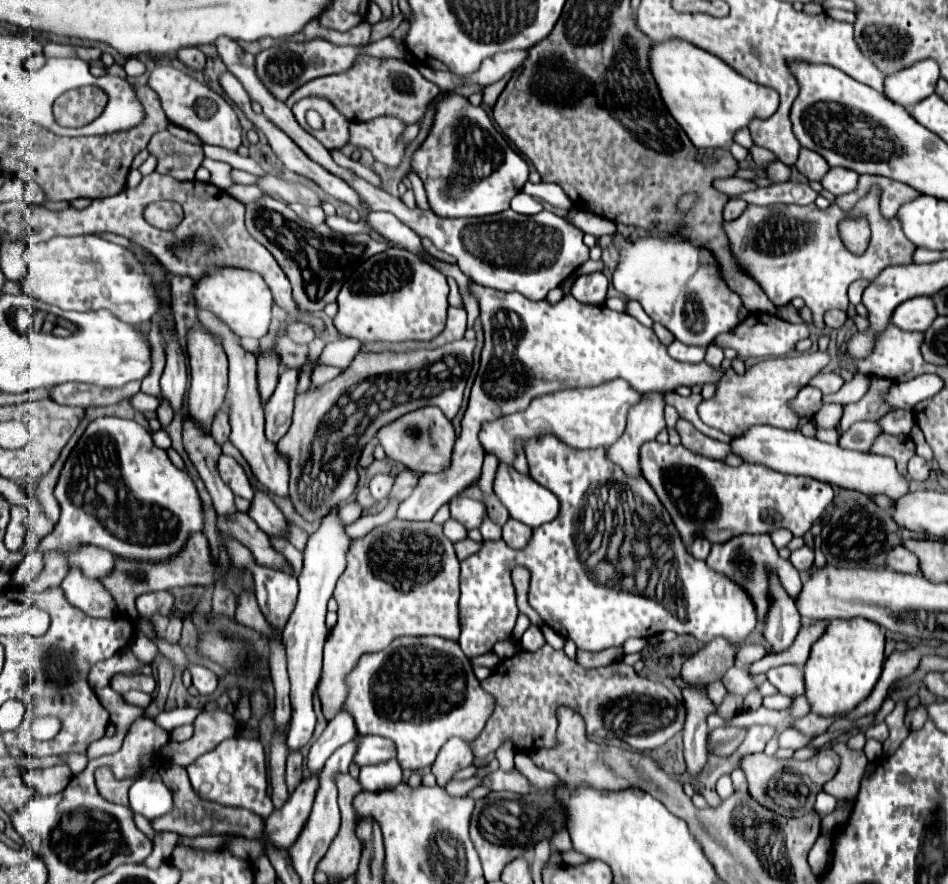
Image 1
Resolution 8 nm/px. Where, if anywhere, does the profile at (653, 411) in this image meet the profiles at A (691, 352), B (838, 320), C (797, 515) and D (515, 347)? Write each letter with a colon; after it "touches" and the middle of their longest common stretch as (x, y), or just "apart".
A: apart
B: apart
C: touches (638, 454)
D: touches (653, 391)

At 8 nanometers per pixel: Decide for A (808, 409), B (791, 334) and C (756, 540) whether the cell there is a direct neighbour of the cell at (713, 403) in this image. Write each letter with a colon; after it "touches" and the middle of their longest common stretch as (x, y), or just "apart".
A: touches (791, 399)
B: touches (774, 357)
C: apart

